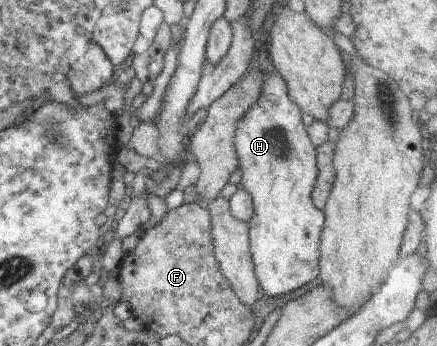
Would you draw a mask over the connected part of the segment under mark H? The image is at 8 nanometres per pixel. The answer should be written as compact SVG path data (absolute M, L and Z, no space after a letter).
M275 70L262 78L261 92L234 132L234 149L242 171L239 189L251 195L253 216L248 222L250 253L260 288L269 296L281 296L295 288L305 286L320 276L319 243L323 230L323 212L319 212L311 200L311 190L318 175L316 146L311 143L301 121L302 110L289 98L285 79Z

